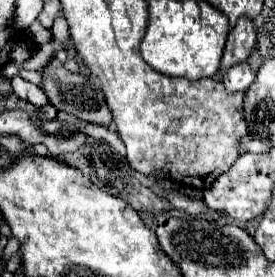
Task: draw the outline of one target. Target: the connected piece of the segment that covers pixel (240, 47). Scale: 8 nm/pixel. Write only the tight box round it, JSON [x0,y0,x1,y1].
[213,18,257,80]

